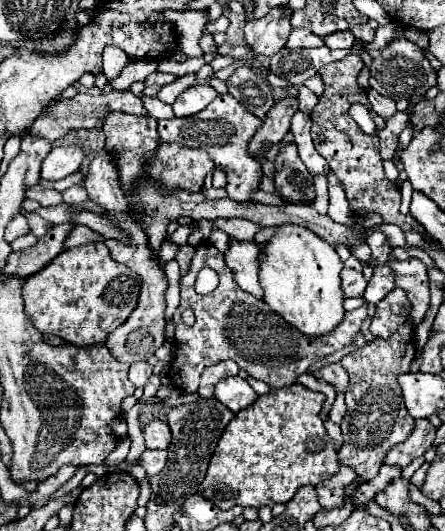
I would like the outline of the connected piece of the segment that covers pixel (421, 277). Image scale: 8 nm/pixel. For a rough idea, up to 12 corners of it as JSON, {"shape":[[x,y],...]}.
{"shape":[[419,259],[385,263],[411,303],[415,329],[429,309],[427,267]]}

